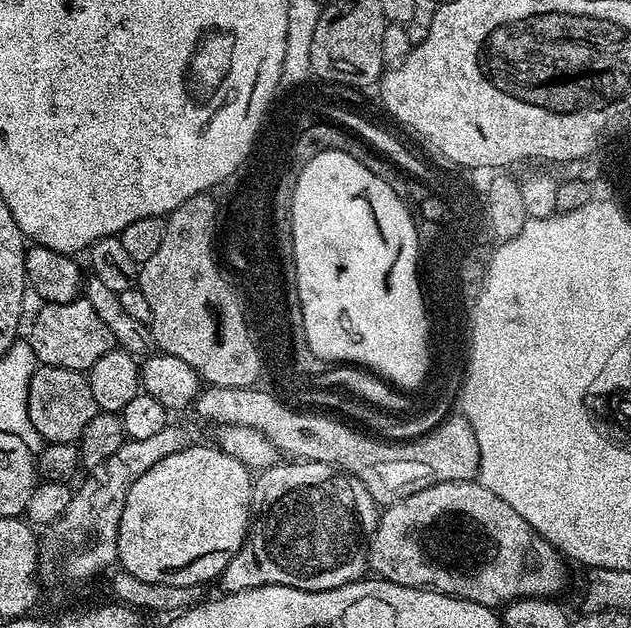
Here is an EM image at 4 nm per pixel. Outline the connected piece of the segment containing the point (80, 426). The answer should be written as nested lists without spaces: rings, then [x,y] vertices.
[[[44,365],[34,371],[29,382],[29,416],[46,443],[77,443],[87,429],[87,421],[97,412],[91,385],[82,372]]]

